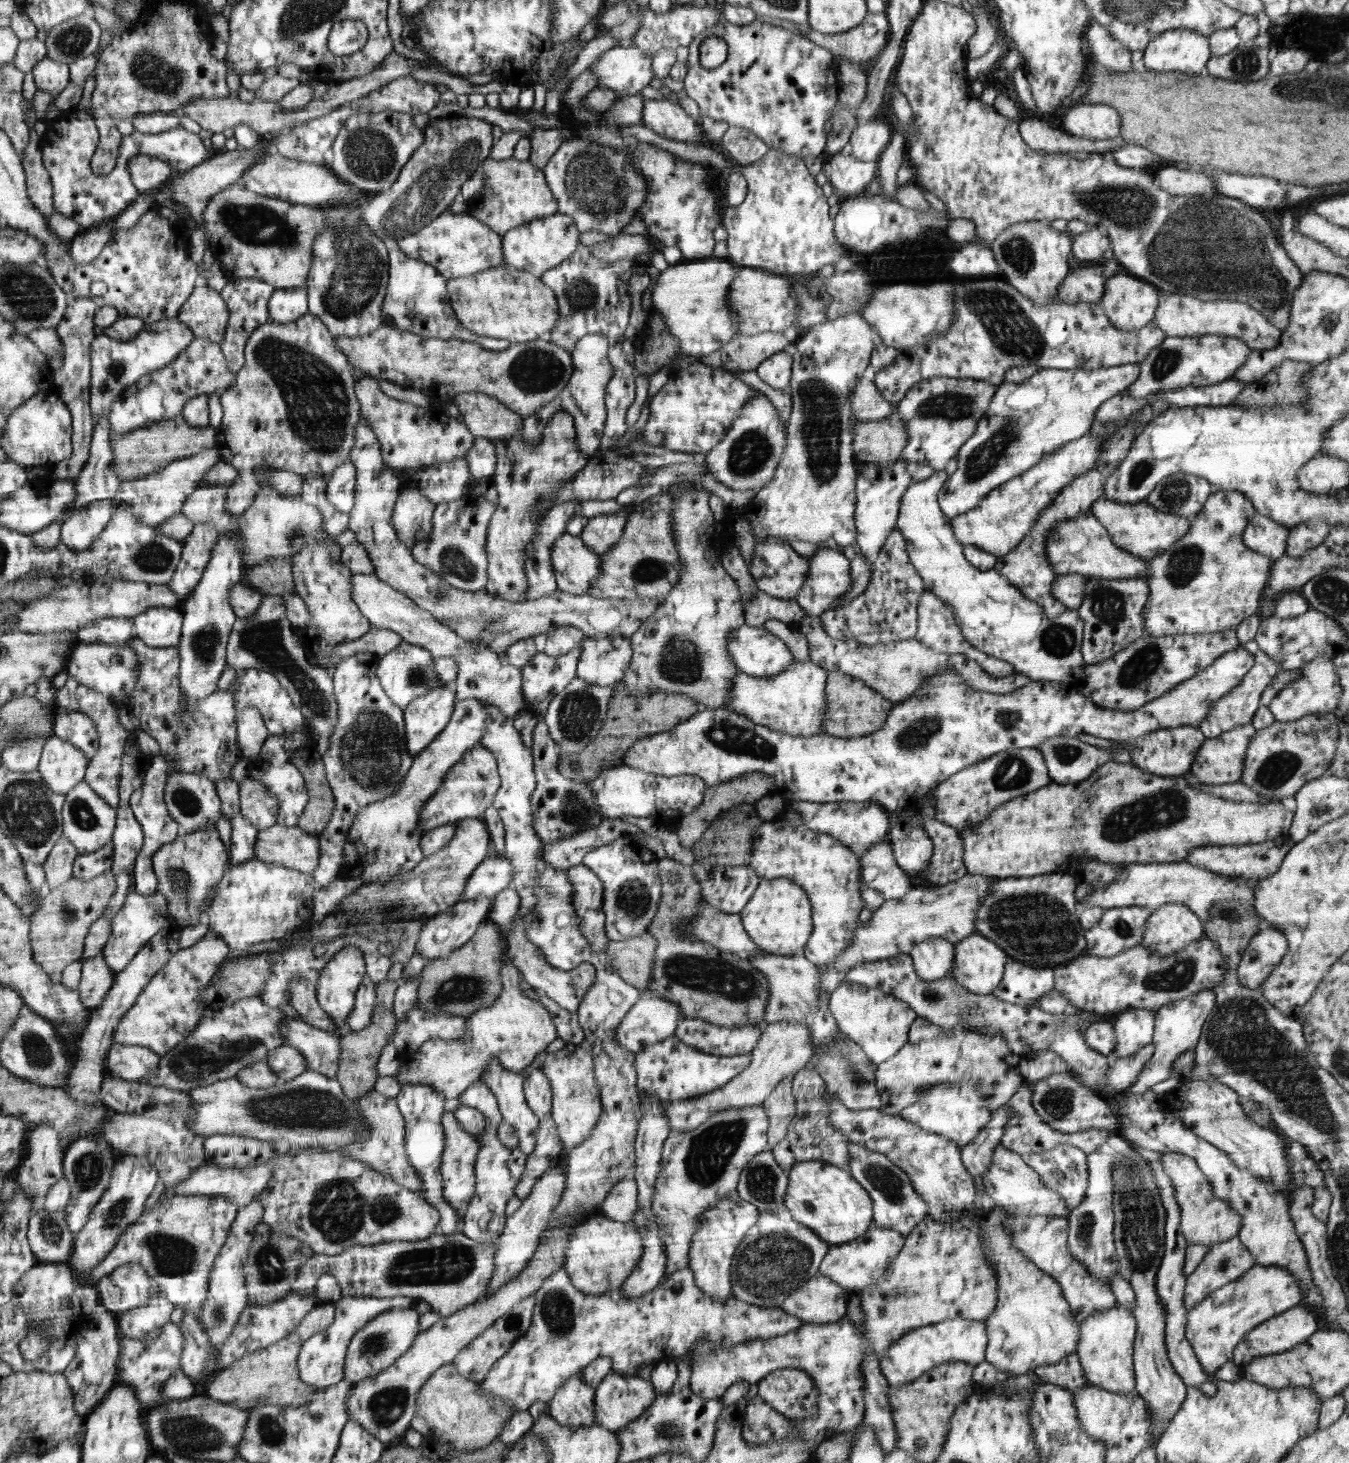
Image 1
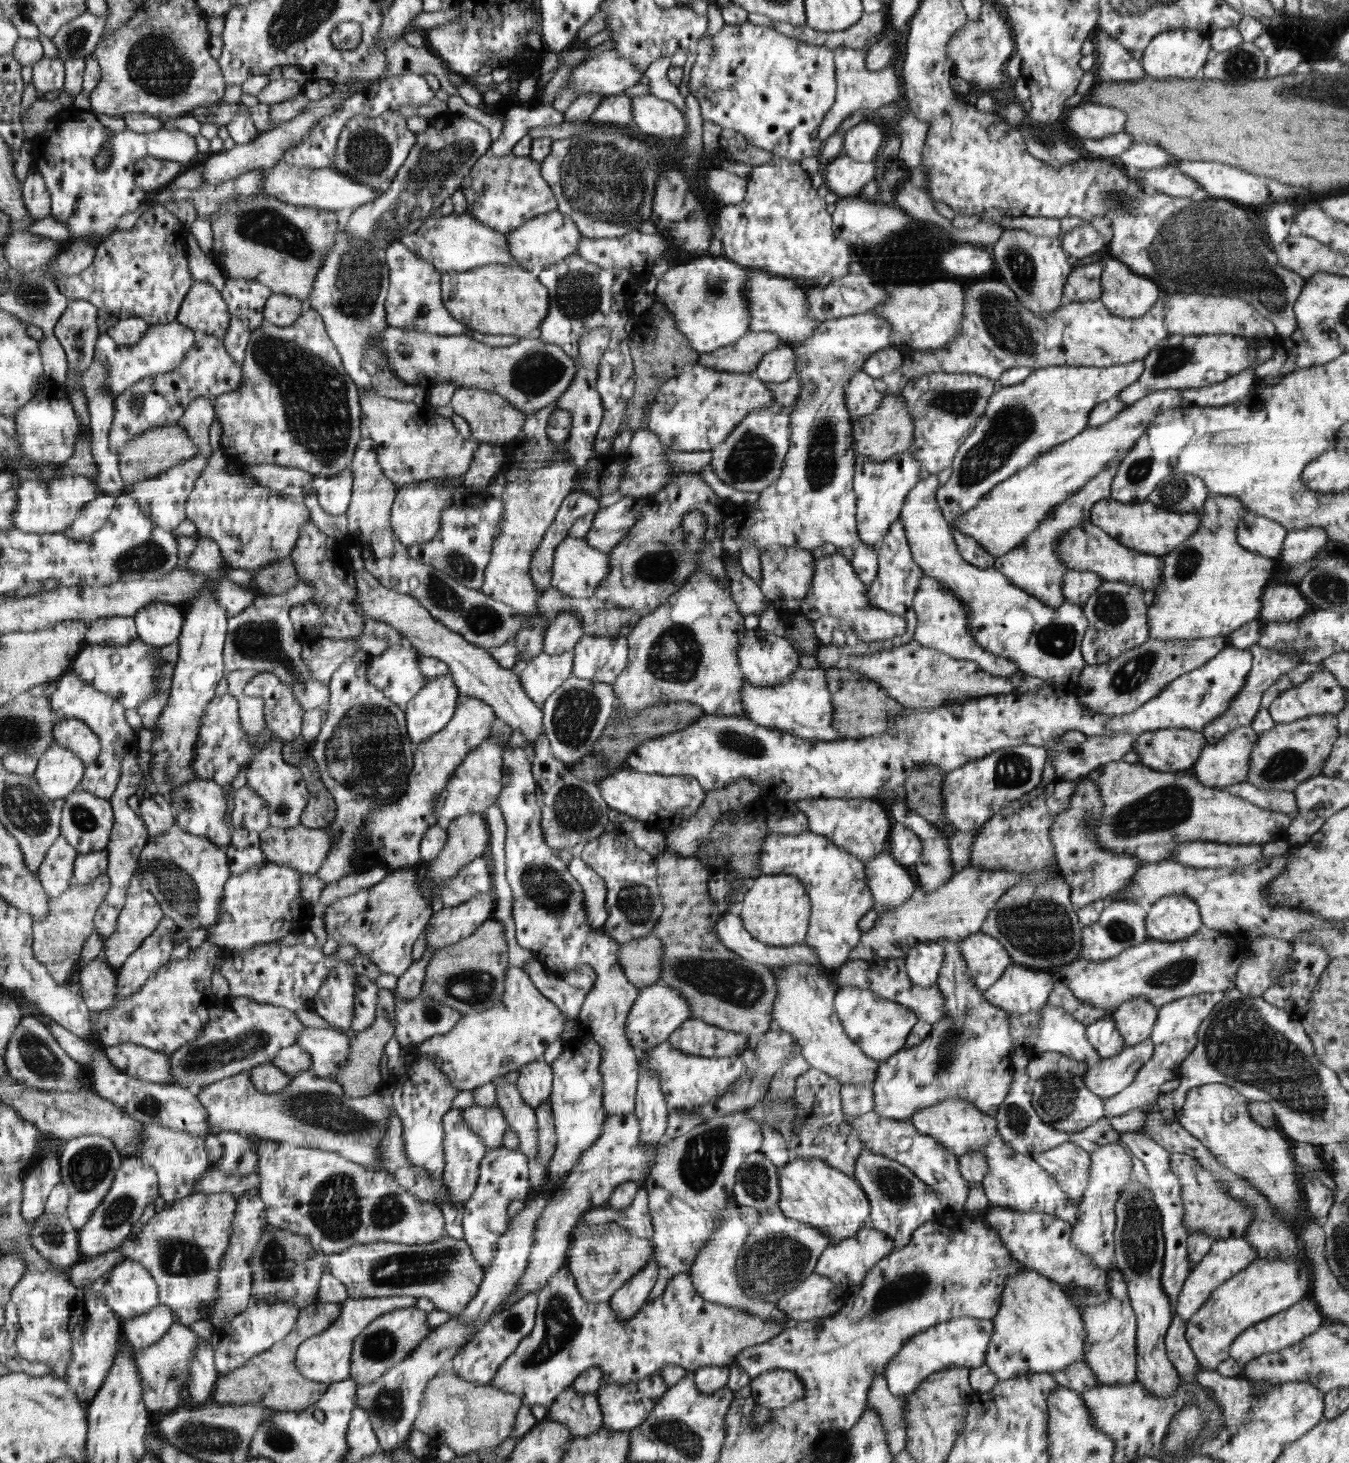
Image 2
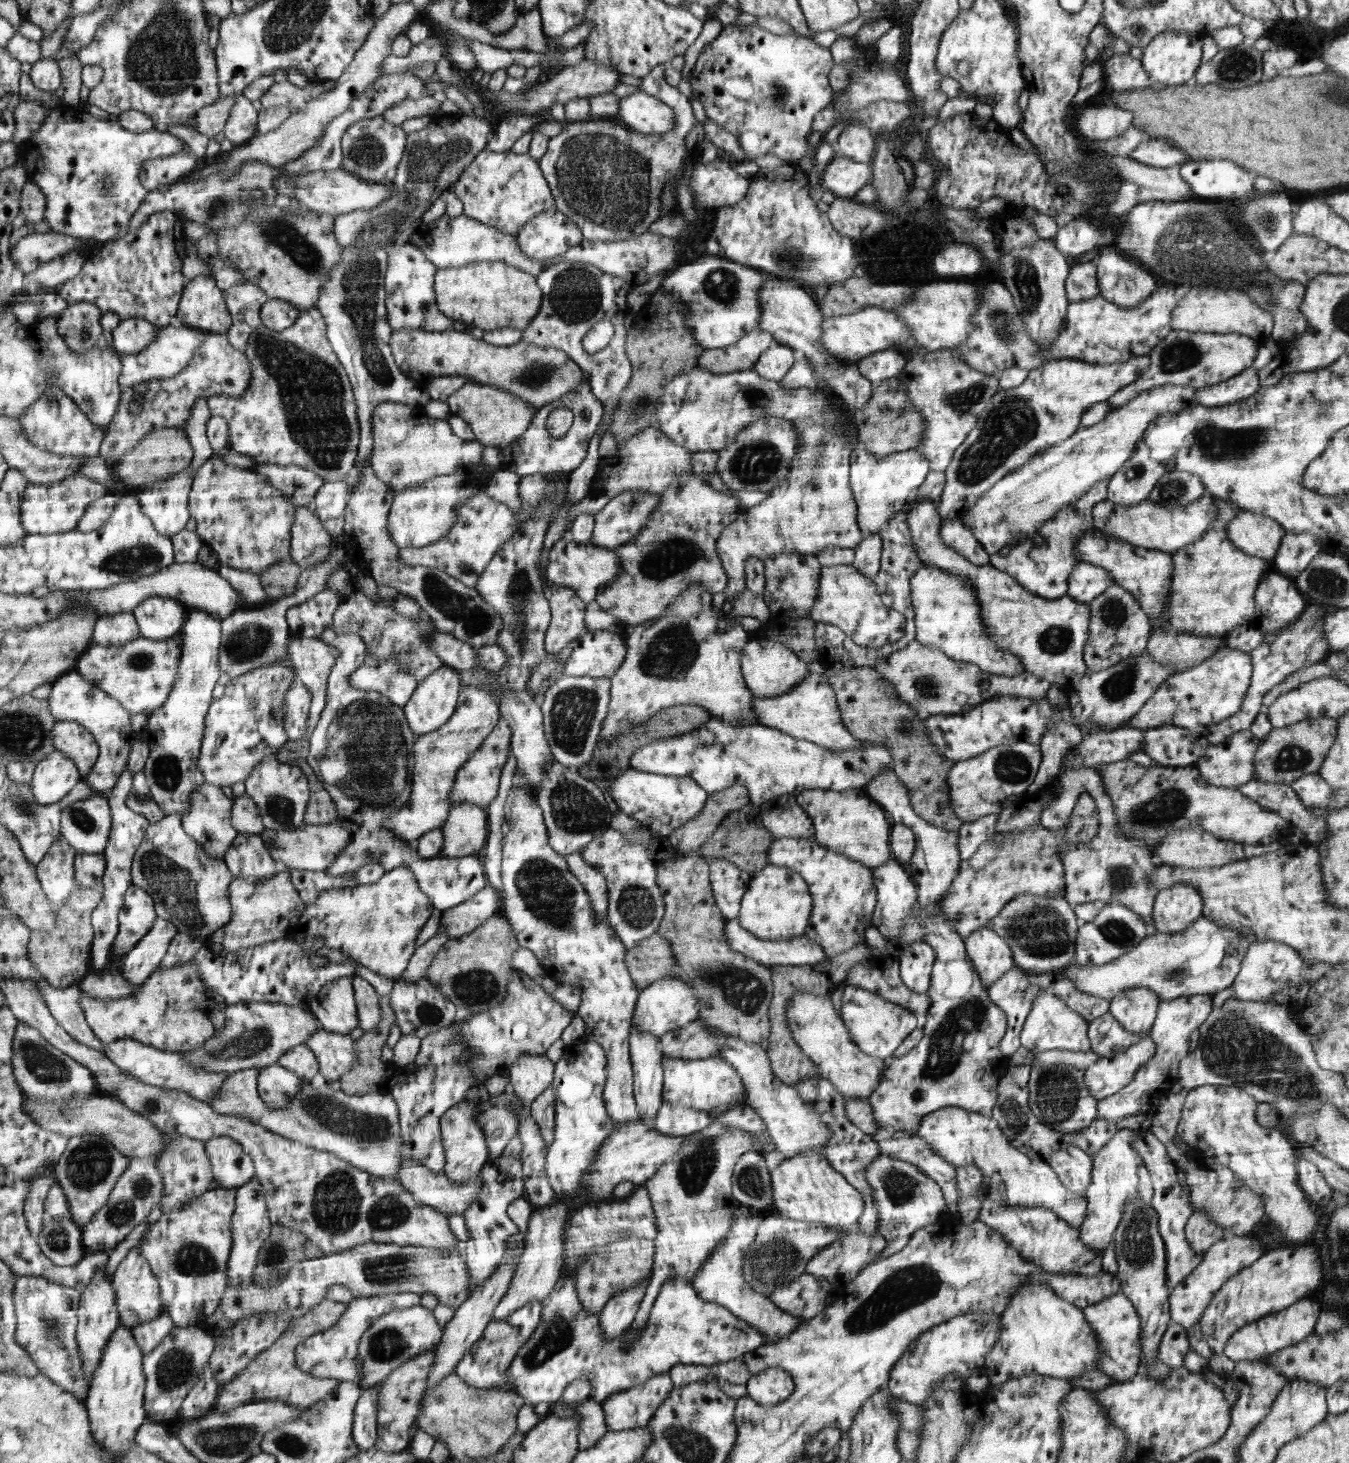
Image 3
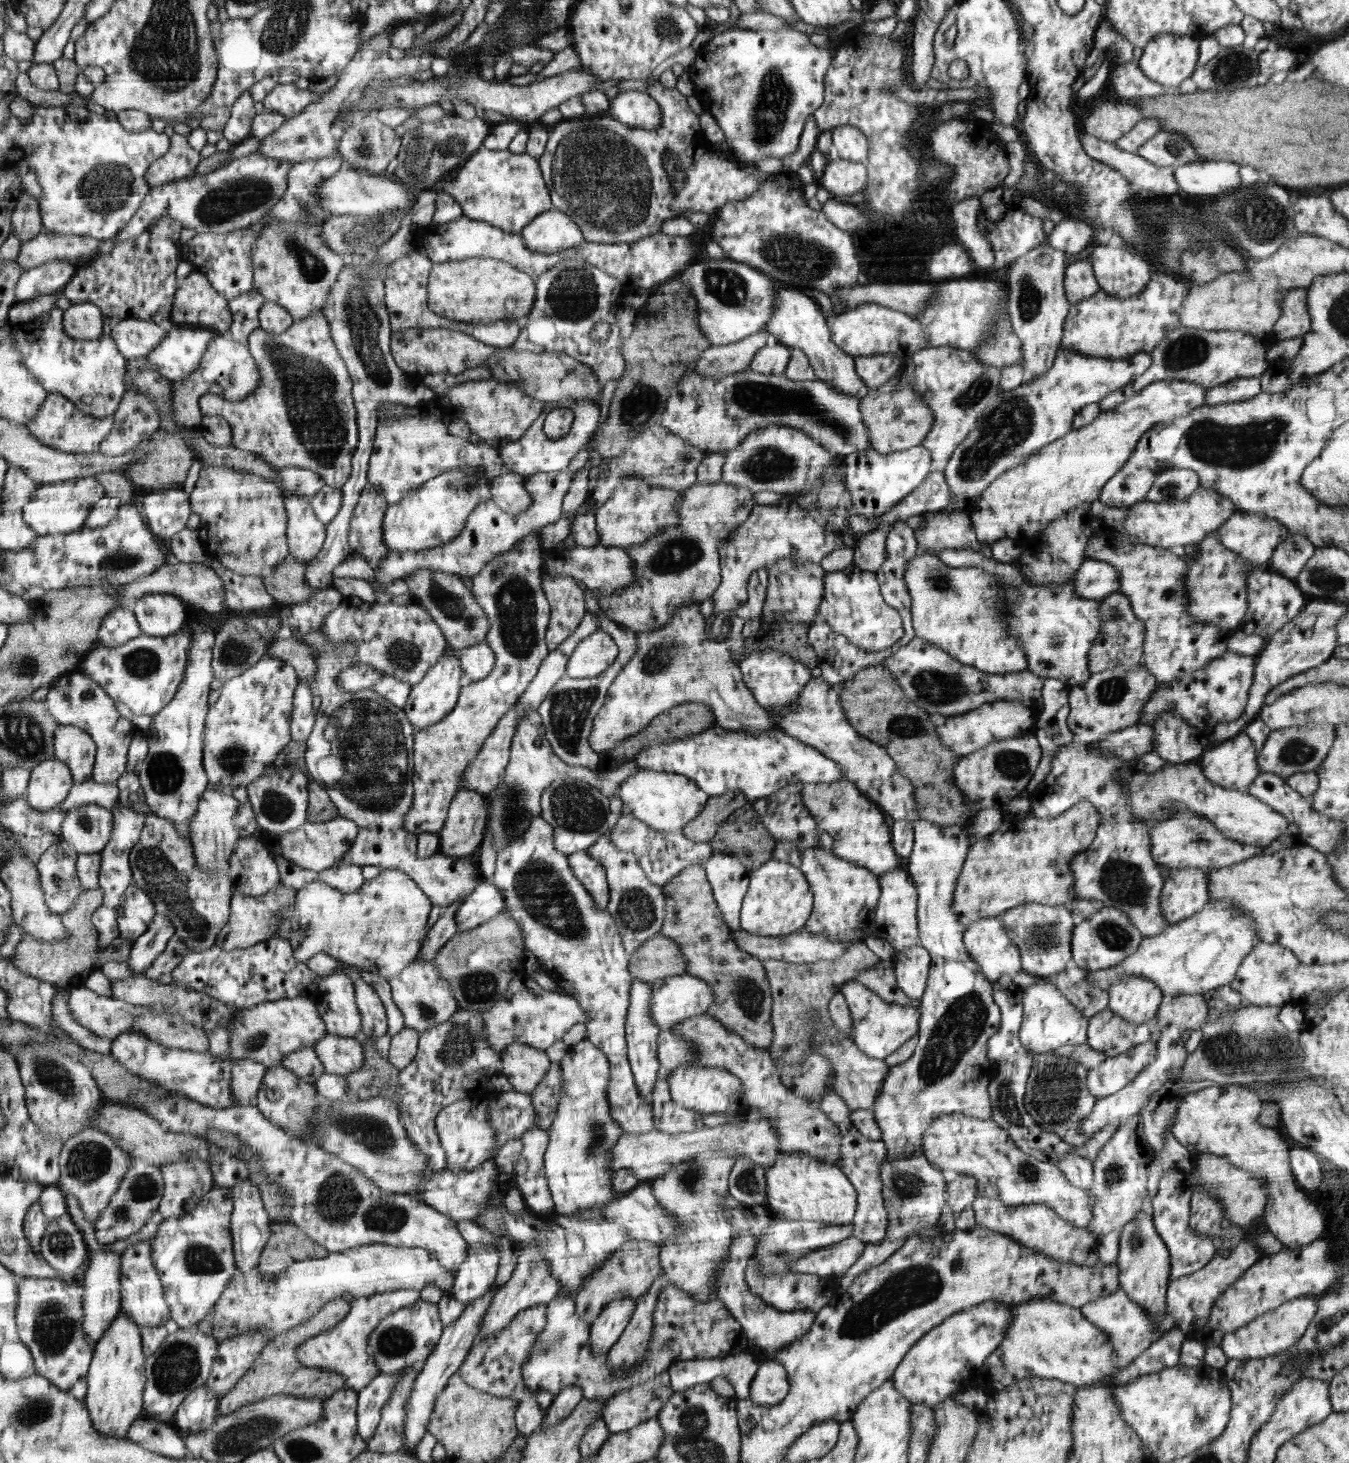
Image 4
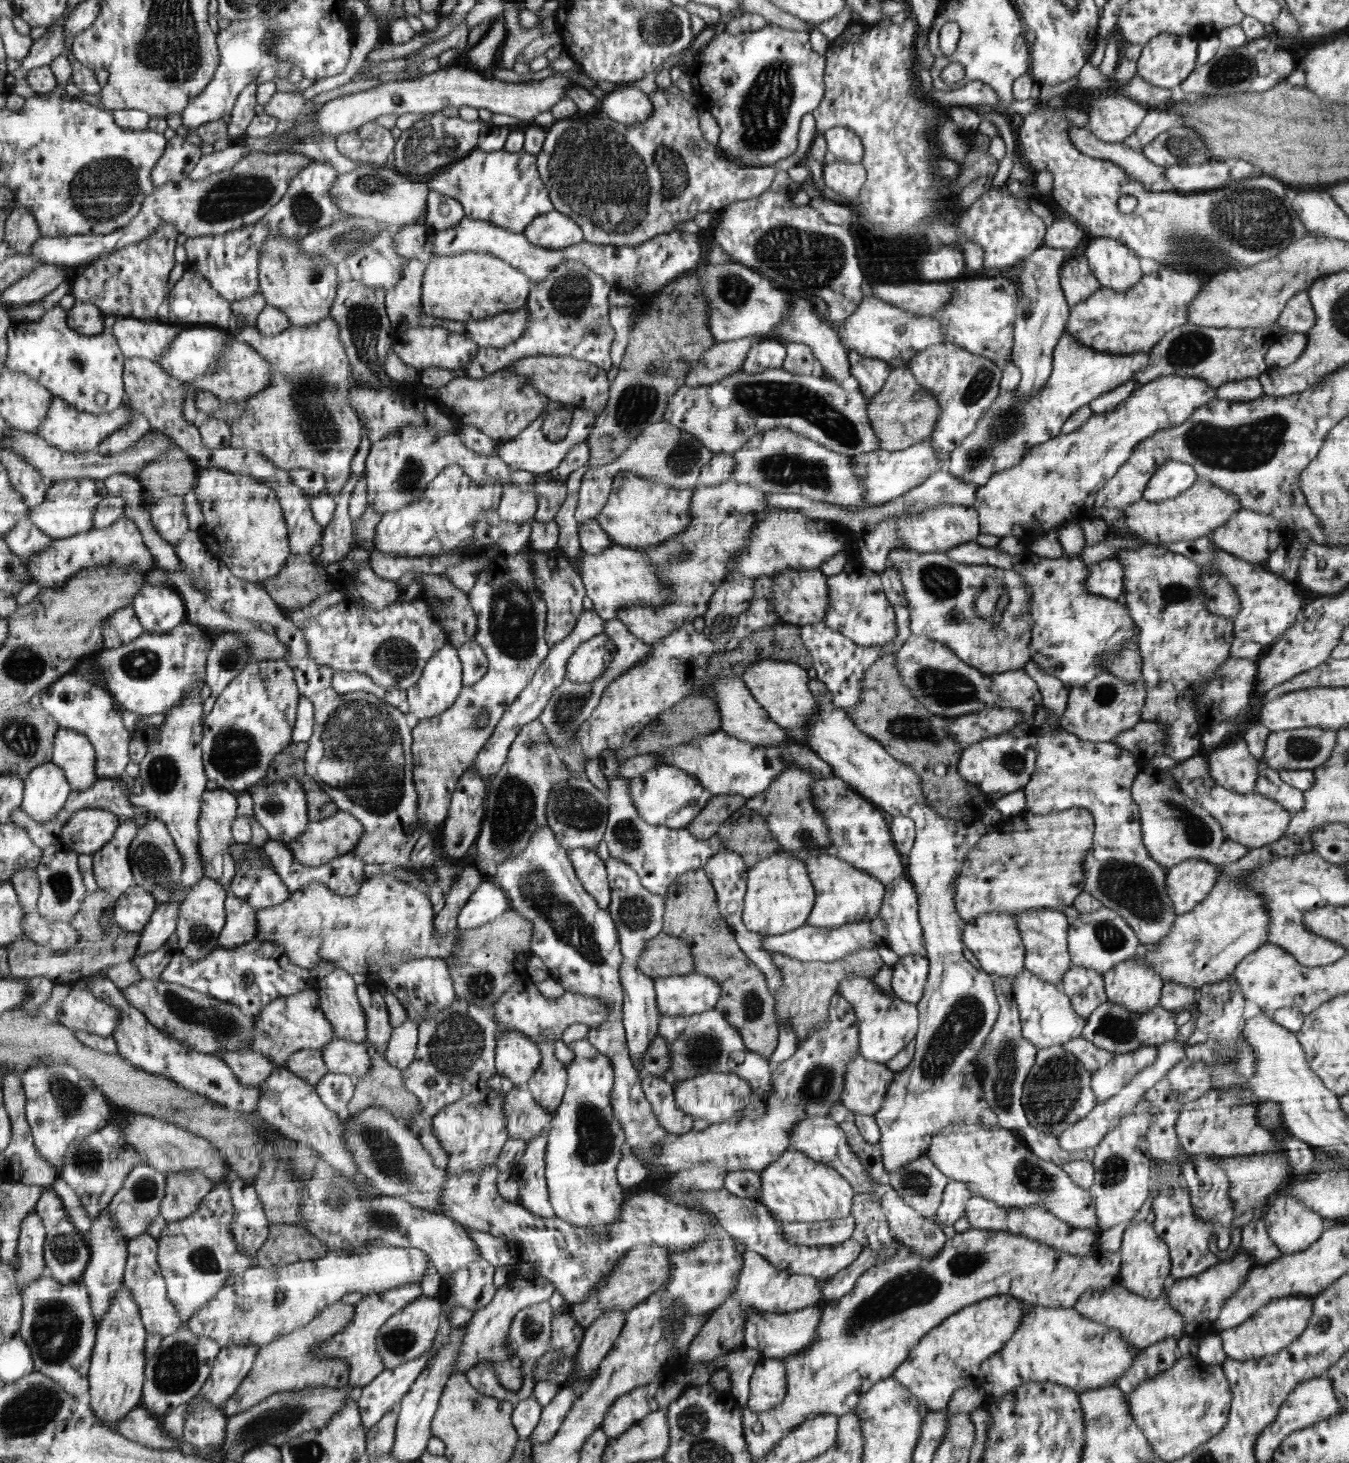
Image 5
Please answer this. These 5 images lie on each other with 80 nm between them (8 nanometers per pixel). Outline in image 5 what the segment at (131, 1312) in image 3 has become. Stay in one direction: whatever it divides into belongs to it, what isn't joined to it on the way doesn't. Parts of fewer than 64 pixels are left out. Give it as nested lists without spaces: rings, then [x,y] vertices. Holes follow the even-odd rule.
[[[149,1233],[128,1240],[129,1257],[128,1263],[125,1265],[123,1287],[130,1290],[130,1294],[134,1298],[134,1304],[138,1304],[145,1329],[148,1332],[159,1334],[163,1338],[173,1335],[176,1331],[181,1330],[183,1326],[176,1306],[169,1300],[168,1286],[165,1284],[164,1274],[161,1273],[157,1262],[159,1247],[157,1239],[152,1238]]]

